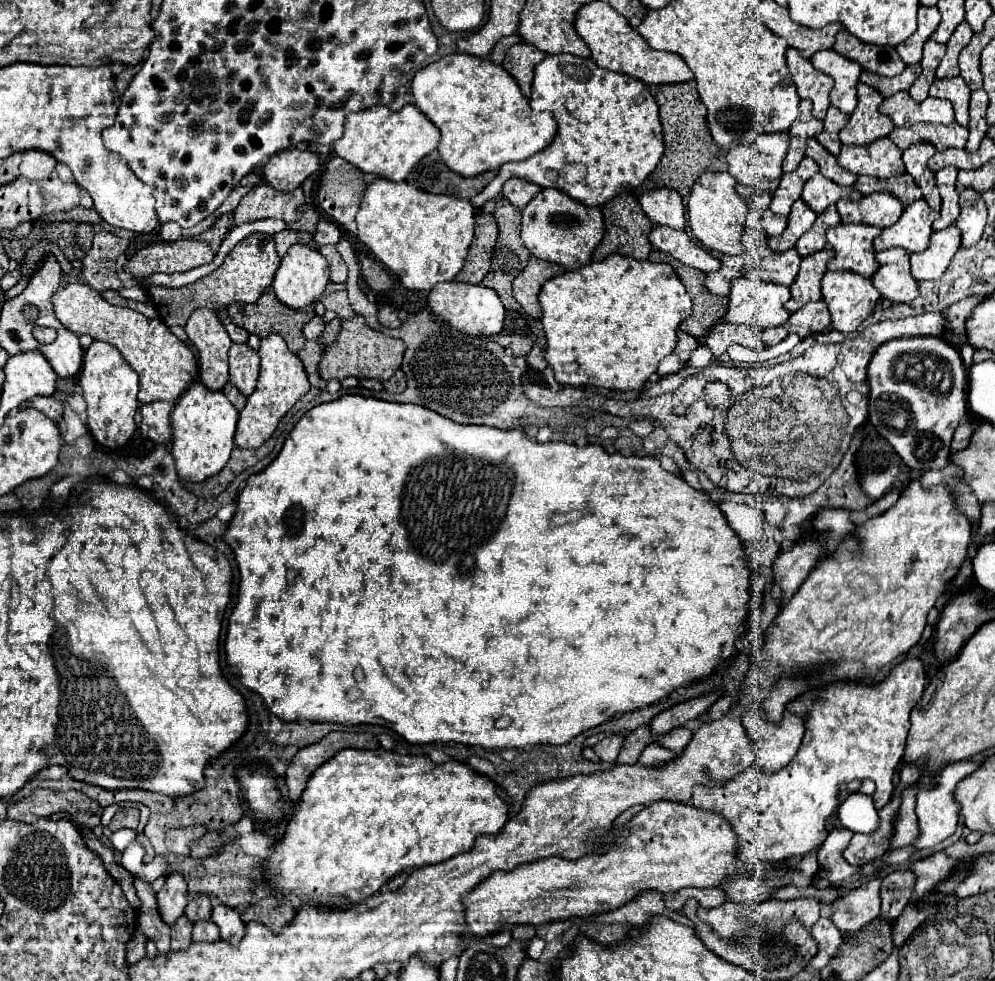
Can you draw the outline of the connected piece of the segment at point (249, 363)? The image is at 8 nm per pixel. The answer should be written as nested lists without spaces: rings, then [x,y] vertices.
[[[232,344],[230,348],[230,382],[248,398],[256,388],[260,372],[258,352],[246,344]]]

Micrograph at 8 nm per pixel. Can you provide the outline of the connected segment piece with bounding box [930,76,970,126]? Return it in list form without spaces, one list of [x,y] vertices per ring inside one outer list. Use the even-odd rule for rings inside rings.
[[[946,78],[946,80],[934,80],[930,86],[930,96],[946,98],[952,102],[956,112],[956,122],[960,126],[968,126],[968,102],[970,102],[970,88],[960,78]]]

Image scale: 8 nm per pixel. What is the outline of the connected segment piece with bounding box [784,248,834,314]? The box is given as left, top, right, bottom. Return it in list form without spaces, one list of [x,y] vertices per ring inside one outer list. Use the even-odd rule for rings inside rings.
[[[824,248],[816,254],[810,254],[810,256],[804,256],[802,262],[800,262],[800,272],[794,280],[794,284],[790,286],[790,292],[792,292],[792,298],[784,304],[784,308],[792,314],[796,310],[800,310],[802,306],[806,306],[808,302],[816,302],[820,300],[820,280],[826,272],[826,264],[828,264],[828,258],[834,256],[834,250],[830,248]]]

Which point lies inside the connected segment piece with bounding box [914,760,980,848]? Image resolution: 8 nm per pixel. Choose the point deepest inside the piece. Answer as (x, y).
(938, 812)

